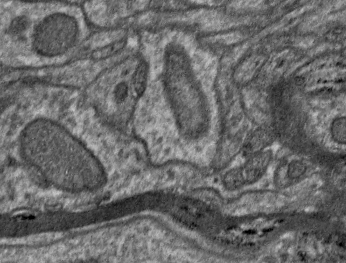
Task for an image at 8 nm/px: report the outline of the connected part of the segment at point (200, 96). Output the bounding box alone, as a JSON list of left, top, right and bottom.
[129,26,223,171]

